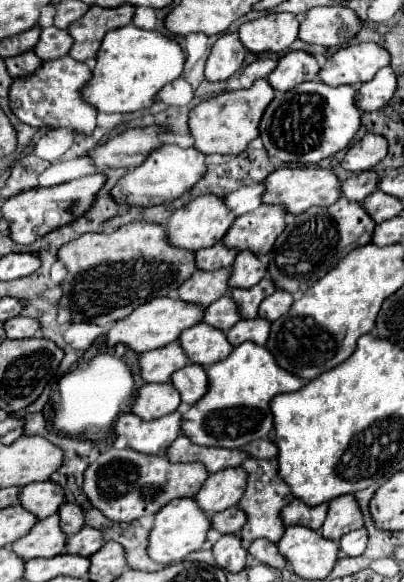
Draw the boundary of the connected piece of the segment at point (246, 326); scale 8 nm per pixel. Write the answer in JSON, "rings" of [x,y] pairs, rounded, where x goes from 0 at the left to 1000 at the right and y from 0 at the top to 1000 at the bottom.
{"rings":[[[636,545],[636,548],[601,548],[592,552],[567,572],[567,586],[587,596],[606,586],[626,586],[636,593],[656,593],[656,586],[666,582],[666,565],[671,565],[671,555]]]}

